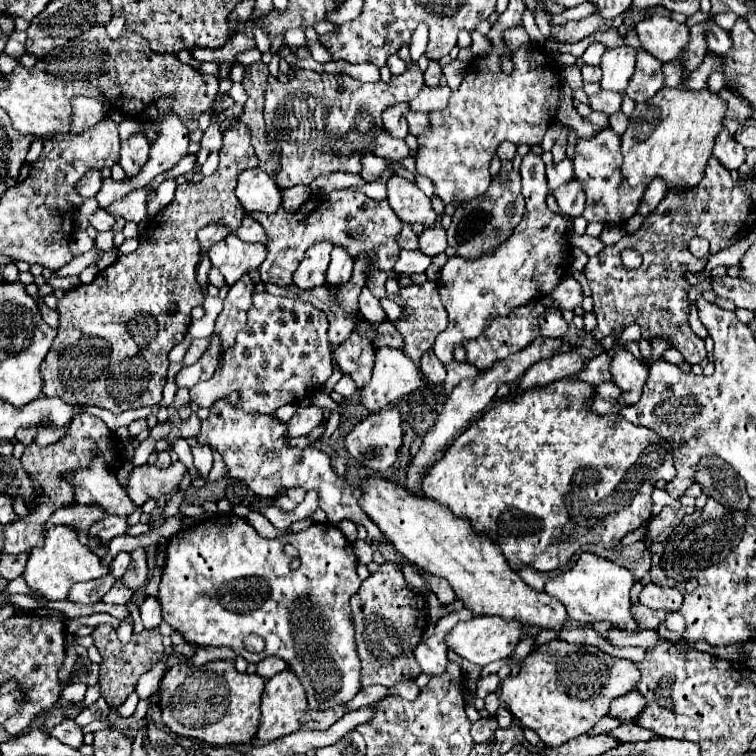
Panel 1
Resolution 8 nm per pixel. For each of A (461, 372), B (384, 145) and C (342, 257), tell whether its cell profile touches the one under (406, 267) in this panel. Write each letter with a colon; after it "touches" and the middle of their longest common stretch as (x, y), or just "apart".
A: apart
B: apart
C: apart

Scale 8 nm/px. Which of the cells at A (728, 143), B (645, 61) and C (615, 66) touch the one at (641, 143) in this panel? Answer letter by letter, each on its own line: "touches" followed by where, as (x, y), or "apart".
A: touches (714, 142)
B: touches (649, 97)
C: apart

